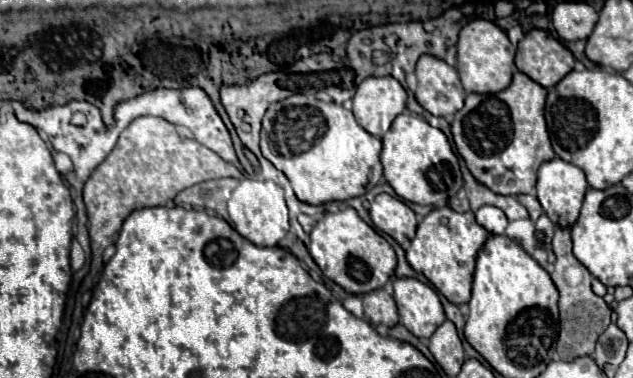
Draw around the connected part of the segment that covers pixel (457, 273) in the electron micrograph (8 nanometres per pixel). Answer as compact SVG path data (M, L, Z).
M437 207L419 223L417 235L407 249L407 261L415 271L423 273L429 283L435 285L437 291L443 293L451 303L461 305L471 297L475 257L487 237L489 233L481 225L477 225L471 211L457 213L451 207Z

